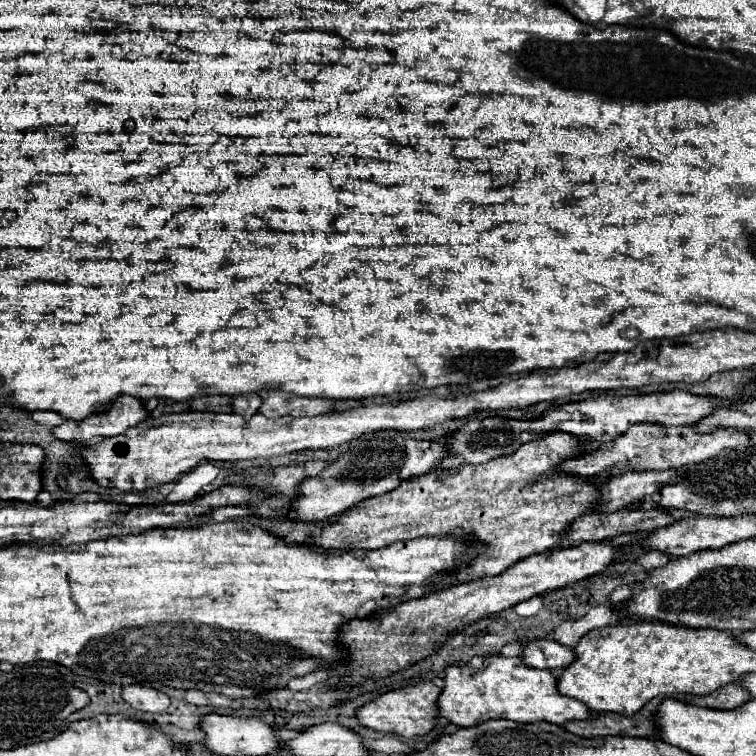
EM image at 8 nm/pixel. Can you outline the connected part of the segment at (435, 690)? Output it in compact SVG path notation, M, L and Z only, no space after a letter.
M419 682L415 686L407 686L401 690L391 690L387 694L381 694L379 698L371 700L363 708L357 710L357 718L363 726L379 730L379 732L391 732L405 738L425 736L431 732L437 724L439 712L437 712L437 698L441 694L441 688L433 682Z

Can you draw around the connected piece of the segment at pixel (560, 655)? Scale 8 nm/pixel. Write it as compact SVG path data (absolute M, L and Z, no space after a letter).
M533 640L525 642L525 664L531 668L567 668L575 660L575 652L555 640Z

